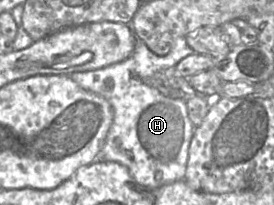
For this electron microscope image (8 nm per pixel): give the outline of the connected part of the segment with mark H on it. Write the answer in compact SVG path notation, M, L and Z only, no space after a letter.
M135 37L134 50L127 59L100 69L68 75L81 88L104 97L113 108L112 124L95 160L115 161L126 166L134 180L140 186L149 189L185 179L189 145L195 128L189 119L186 101L183 98L170 98L163 95L156 88L146 85L144 79L155 72L176 66L184 57L194 53L195 51L188 46L185 37L178 37L170 52L164 56L156 55L141 39Z

